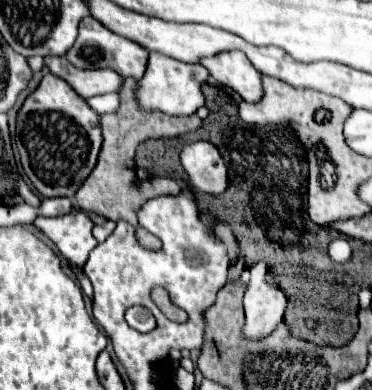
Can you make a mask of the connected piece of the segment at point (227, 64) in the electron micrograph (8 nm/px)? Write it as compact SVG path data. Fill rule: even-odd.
M223 52L221 56L201 60L201 64L209 68L211 78L217 84L229 86L245 102L259 102L263 98L261 74L249 64L249 58L243 52Z

